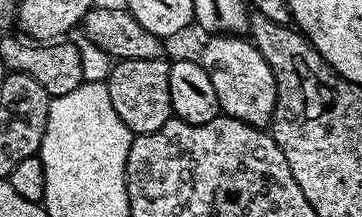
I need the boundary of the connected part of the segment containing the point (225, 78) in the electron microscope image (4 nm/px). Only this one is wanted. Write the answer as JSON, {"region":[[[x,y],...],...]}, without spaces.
{"region":[[[213,34],[206,40],[209,41],[201,48],[199,62],[203,70],[207,70],[211,86],[215,86],[221,112],[239,122],[247,122],[251,126],[264,129],[273,119],[277,101],[275,74],[271,66],[267,66],[263,54],[252,39],[244,35]]]}

